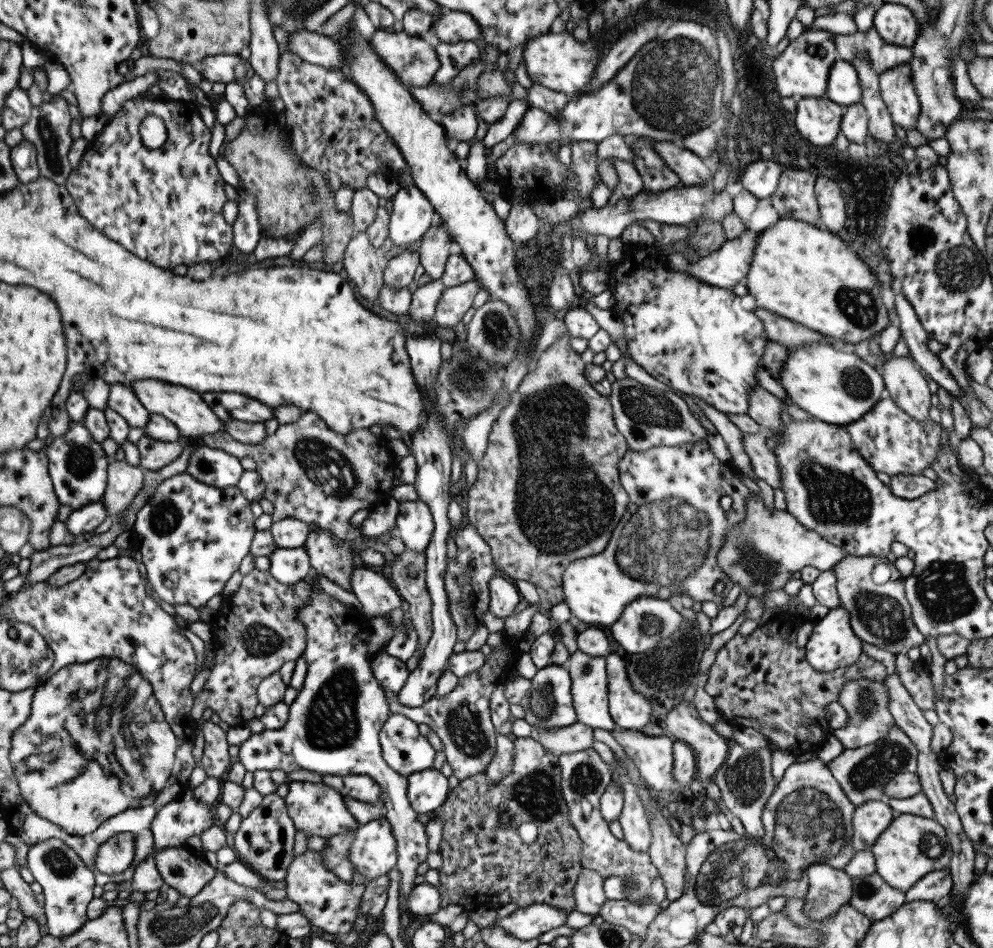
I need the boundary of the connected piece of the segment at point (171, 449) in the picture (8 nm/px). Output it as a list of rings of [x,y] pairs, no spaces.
[[[142,434],[136,442],[140,454],[140,467],[144,470],[158,471],[162,466],[175,460],[187,444],[186,438],[173,442],[163,442]]]

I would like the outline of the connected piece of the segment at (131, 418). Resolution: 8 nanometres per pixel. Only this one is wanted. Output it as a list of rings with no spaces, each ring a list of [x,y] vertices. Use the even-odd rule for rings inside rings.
[[[110,383],[107,406],[118,412],[131,427],[143,428],[150,412],[139,402],[133,389],[124,383]]]

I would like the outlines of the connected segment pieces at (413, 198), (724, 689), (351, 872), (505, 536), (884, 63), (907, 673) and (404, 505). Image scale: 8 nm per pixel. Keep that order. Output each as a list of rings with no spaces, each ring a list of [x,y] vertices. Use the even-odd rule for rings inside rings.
[[[414,185],[399,190],[391,197],[387,237],[393,246],[411,244],[435,220],[435,211],[429,201]]]
[[[796,618],[795,624],[785,627],[782,624],[767,624],[767,626],[757,626],[747,635],[736,633],[731,639],[717,650],[713,664],[708,668],[708,678],[703,686],[705,694],[713,699],[721,718],[727,720],[731,725],[741,725],[749,729],[760,732],[768,743],[775,744],[777,749],[787,750],[789,754],[798,756],[810,749],[815,749],[825,738],[823,737],[823,722],[825,730],[831,730],[825,716],[823,708],[829,702],[838,699],[839,689],[847,680],[857,677],[869,677],[872,681],[883,681],[887,672],[881,662],[869,658],[864,653],[859,656],[855,664],[844,668],[835,668],[831,672],[817,672],[805,661],[805,648],[797,648],[795,643],[795,633],[797,628],[807,621],[807,618]]]
[[[356,828],[326,837],[323,849],[320,850],[320,856],[322,856],[324,867],[337,878],[340,878],[343,882],[348,882],[350,885],[363,885],[367,880],[364,880],[362,874],[356,872],[347,858],[348,848],[355,831]]]
[[[561,335],[555,342],[552,342],[536,358],[534,369],[527,372],[517,385],[517,388],[508,396],[505,406],[493,420],[489,434],[487,435],[486,449],[484,455],[476,461],[477,474],[475,481],[467,490],[467,510],[465,523],[475,526],[479,537],[489,547],[490,554],[495,567],[500,571],[501,576],[510,581],[523,580],[531,583],[539,595],[538,613],[549,616],[549,609],[557,602],[563,601],[561,593],[561,576],[565,567],[579,558],[586,558],[603,552],[612,531],[617,522],[622,518],[628,503],[628,494],[618,481],[618,460],[623,458],[628,448],[623,436],[615,428],[612,419],[612,408],[608,397],[599,394],[585,378],[584,364],[579,354],[575,353],[569,346],[569,336]]]
[[[873,27],[867,32],[856,31],[851,35],[833,33],[833,45],[840,60],[850,63],[853,58],[863,58],[877,75],[889,68],[909,63],[913,57],[911,48],[883,42]]]
[[[899,655],[895,671],[907,692],[911,695],[913,702],[921,710],[932,710],[934,689],[929,679],[928,666],[923,665],[921,662],[908,662],[907,658]]]
[[[419,499],[399,501],[395,531],[403,545],[415,552],[424,551],[433,534],[433,520],[427,504]]]

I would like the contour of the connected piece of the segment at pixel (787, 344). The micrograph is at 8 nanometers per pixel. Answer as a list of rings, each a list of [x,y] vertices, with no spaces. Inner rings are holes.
[[[755,307],[753,314],[761,321],[766,338],[782,344],[787,351],[803,343],[826,343],[826,341],[820,339],[818,332],[791,322],[787,318],[781,318],[777,314],[771,314],[771,312],[767,312],[762,308]]]

